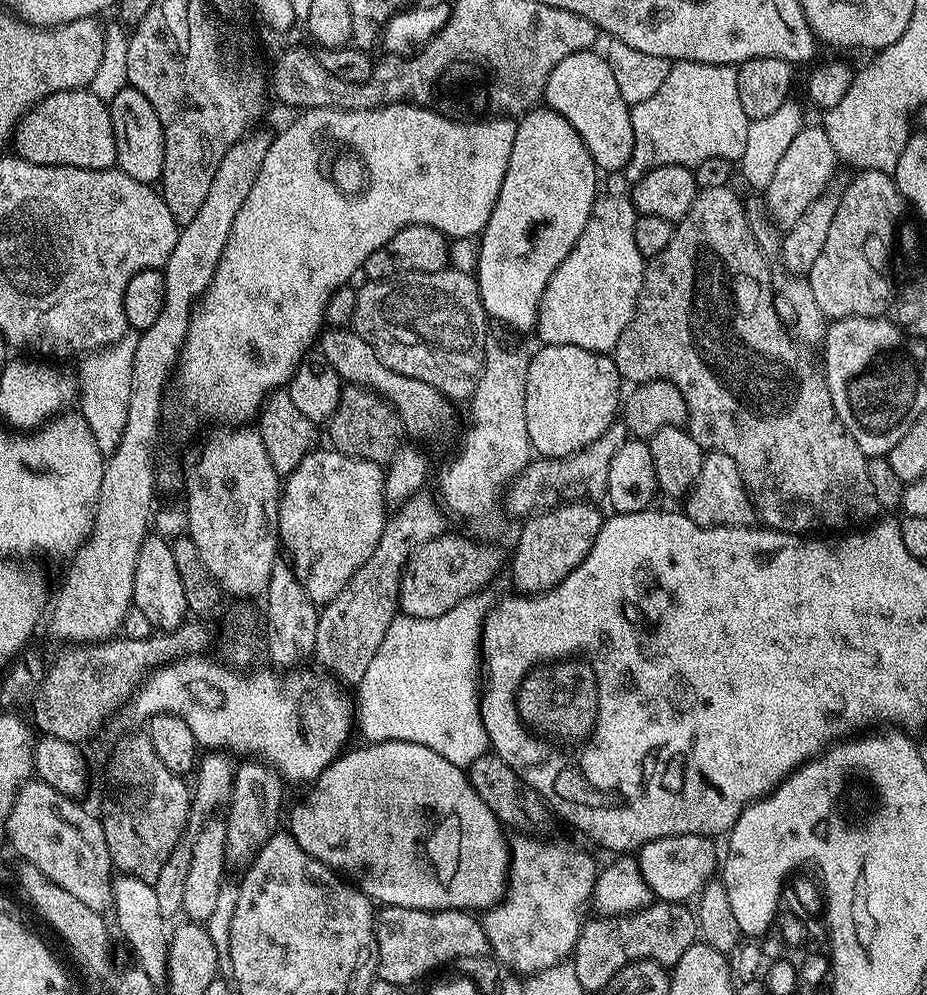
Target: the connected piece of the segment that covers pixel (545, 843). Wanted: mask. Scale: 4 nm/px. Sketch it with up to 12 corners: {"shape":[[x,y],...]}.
{"shape":[[511,837],[508,890],[482,916],[525,977],[575,953],[598,863]]}

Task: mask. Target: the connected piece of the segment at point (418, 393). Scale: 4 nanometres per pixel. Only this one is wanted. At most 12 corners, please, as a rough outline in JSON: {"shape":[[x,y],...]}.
{"shape":[[348,328],[318,350],[348,386],[383,396],[409,437],[432,440],[452,420],[448,397],[390,370]]}

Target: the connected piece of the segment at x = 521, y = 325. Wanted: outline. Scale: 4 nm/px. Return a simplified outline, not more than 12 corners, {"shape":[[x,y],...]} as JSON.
{"shape":[[519,117],[478,237],[484,311],[535,329],[586,230],[598,169],[578,130]]}

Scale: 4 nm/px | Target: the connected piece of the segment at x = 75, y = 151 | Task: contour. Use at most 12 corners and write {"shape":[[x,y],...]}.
{"shape":[[88,88],[24,113],[14,152],[42,166],[111,168],[108,104]]}

